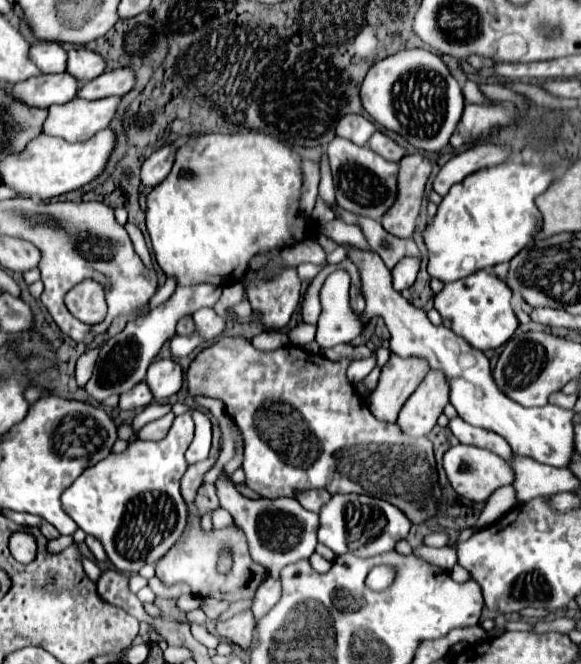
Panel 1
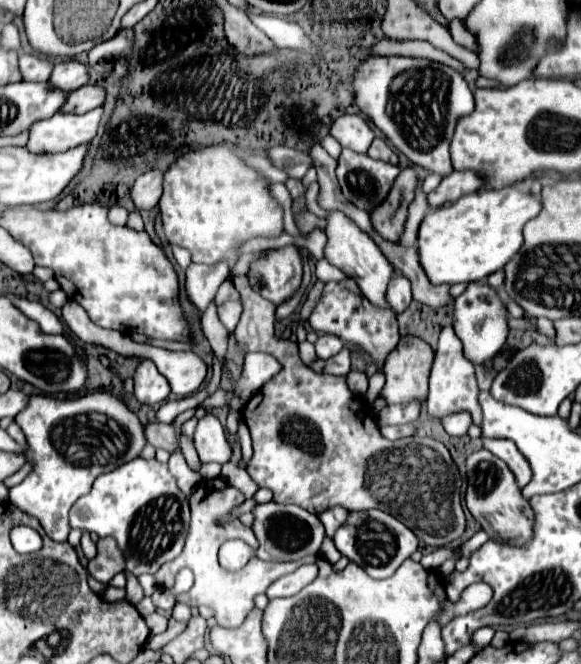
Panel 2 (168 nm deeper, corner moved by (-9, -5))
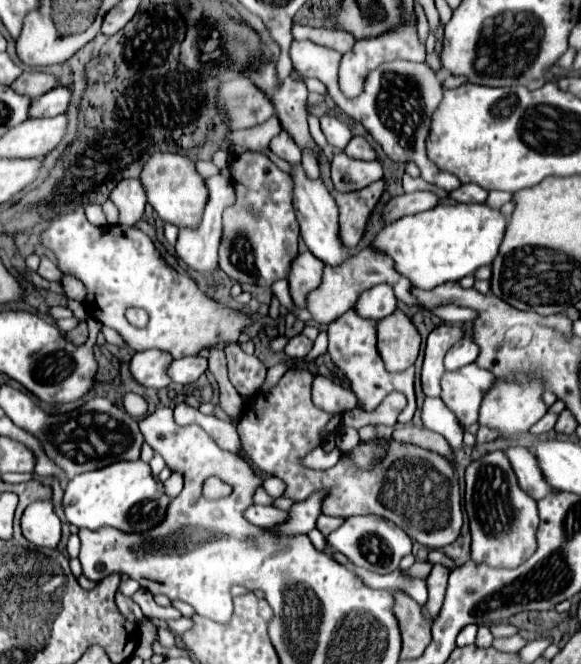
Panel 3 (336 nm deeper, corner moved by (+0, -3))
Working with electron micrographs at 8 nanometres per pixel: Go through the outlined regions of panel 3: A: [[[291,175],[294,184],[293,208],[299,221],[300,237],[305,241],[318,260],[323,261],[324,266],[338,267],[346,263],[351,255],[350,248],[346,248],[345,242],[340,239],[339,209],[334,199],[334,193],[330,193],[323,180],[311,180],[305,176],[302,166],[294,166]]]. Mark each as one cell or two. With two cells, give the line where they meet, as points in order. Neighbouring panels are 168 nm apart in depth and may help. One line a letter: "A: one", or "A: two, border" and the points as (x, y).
A: one

